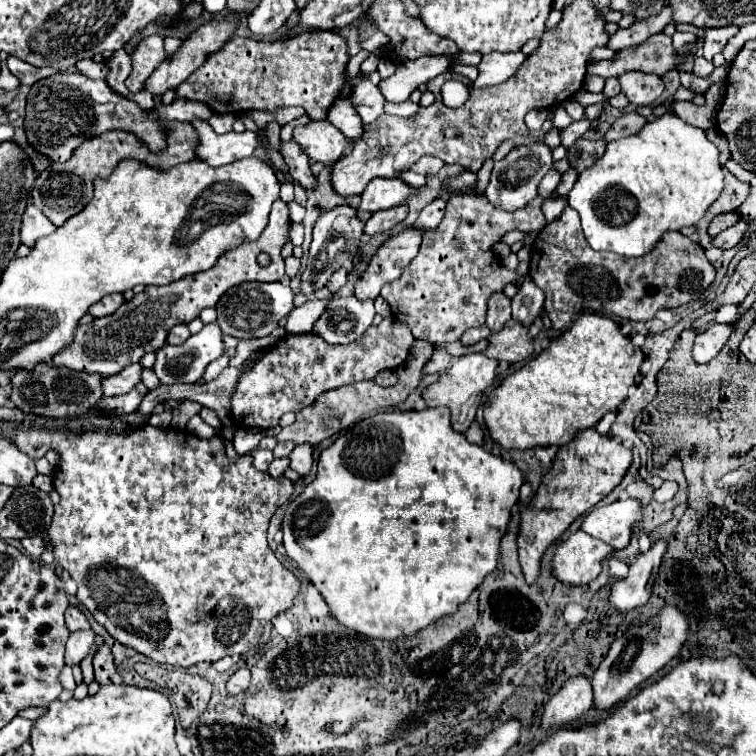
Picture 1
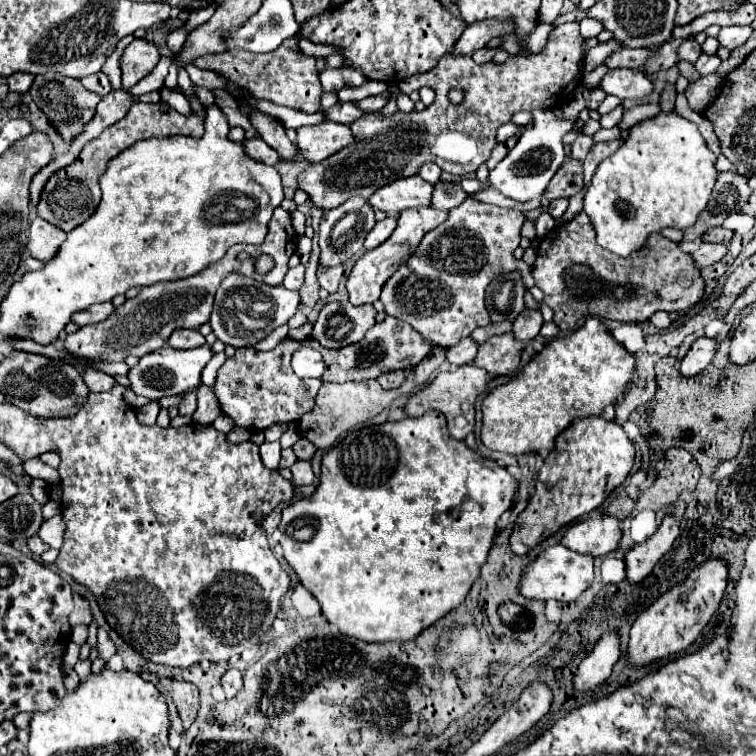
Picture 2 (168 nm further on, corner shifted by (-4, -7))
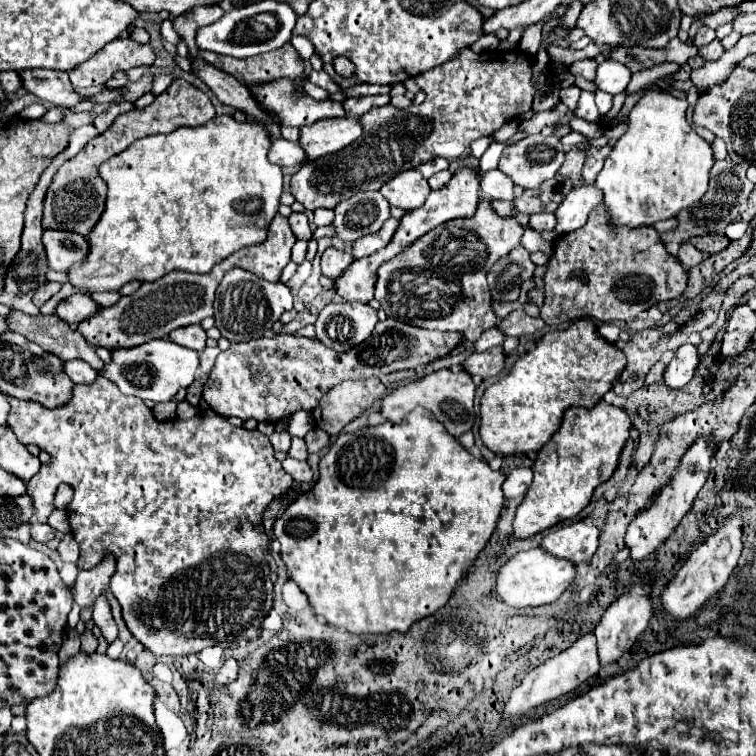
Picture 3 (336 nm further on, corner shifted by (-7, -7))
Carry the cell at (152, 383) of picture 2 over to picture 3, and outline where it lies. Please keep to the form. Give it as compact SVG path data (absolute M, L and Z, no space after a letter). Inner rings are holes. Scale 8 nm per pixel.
M161 338L151 340L149 344L141 344L137 348L113 352L113 360L111 364L105 366L101 376L107 376L109 380L117 382L119 390L129 396L137 396L141 400L151 402L169 402L181 388L189 388L189 384L193 384L197 368L199 368L197 352L173 344L169 338Z

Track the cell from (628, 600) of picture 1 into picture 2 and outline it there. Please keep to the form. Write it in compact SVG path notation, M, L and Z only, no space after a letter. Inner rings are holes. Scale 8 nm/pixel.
M666 514L662 518L662 524L658 526L656 534L644 540L642 544L634 544L624 560L626 560L626 574L632 584L642 582L654 568L654 564L672 548L674 540L678 538L680 528L674 514Z

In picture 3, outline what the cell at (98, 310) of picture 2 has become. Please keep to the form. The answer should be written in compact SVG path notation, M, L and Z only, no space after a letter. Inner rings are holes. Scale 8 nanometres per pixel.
M73 294L57 306L57 316L67 324L79 324L91 316L95 316L101 310L101 306L85 294Z

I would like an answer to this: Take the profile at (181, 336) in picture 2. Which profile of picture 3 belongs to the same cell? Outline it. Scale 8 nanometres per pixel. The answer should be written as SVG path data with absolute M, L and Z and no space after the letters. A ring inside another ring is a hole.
M195 324L195 326L185 326L185 328L173 330L169 334L169 340L173 340L179 346L185 346L185 348L191 348L195 352L201 352L205 348L207 334L199 324Z

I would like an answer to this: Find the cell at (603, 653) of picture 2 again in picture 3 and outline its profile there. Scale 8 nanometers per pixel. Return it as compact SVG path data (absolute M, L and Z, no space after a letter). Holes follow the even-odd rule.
M641 586L631 588L625 596L621 596L619 600L615 600L607 608L607 612L603 614L603 618L595 626L597 654L599 654L601 666L609 666L609 664L617 662L635 644L637 636L647 628L651 612L653 612L653 604L651 604L651 598L649 598L649 588L641 588Z

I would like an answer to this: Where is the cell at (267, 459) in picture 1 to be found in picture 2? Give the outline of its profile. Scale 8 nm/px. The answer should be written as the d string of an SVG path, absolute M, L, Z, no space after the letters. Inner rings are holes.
M264 442L260 446L260 456L262 456L264 466L276 470L280 462L280 442Z

